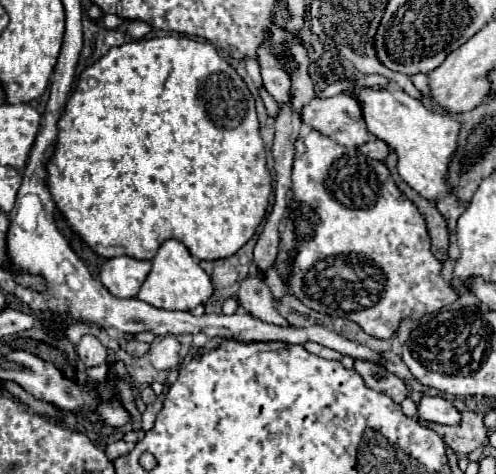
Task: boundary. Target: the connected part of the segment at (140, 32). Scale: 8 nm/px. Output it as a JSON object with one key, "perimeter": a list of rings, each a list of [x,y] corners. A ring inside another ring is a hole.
{"perimeter":[[[131,21],[129,27],[127,27],[127,33],[129,33],[133,39],[143,39],[149,31],[151,31],[151,27],[149,27],[145,21]]]}

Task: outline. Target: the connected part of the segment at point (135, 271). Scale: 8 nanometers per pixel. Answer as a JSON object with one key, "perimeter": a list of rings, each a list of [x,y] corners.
{"perimeter":[[[113,257],[101,267],[99,279],[115,297],[137,297],[145,277],[149,275],[151,261],[137,261],[133,257]]]}

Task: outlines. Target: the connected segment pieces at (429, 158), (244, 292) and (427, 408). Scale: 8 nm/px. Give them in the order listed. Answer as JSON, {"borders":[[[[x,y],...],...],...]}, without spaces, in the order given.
{"borders":[[[[355,85],[351,91],[353,97],[361,103],[363,119],[367,123],[367,129],[377,139],[385,141],[389,149],[397,153],[397,171],[401,179],[413,187],[421,197],[429,201],[439,201],[447,195],[447,163],[451,155],[457,149],[457,137],[459,137],[459,123],[453,121],[447,113],[429,111],[423,107],[419,99],[409,97],[403,89],[371,89]]],[[[259,271],[249,273],[243,281],[241,281],[241,289],[237,293],[239,305],[253,317],[259,317],[261,321],[273,323],[273,325],[283,325],[287,327],[287,319],[281,317],[275,307],[273,307],[273,295],[269,285],[265,283],[265,275],[261,275]]],[[[423,397],[417,405],[417,415],[423,421],[433,421],[443,425],[459,425],[461,421],[459,411],[445,397]]]]}

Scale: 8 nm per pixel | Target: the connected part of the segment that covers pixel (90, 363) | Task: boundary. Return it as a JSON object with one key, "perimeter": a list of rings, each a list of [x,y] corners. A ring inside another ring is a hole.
{"perimeter":[[[85,335],[79,345],[77,345],[77,355],[79,359],[85,363],[85,367],[95,367],[105,363],[107,359],[107,349],[99,343],[97,337],[93,335]]]}

